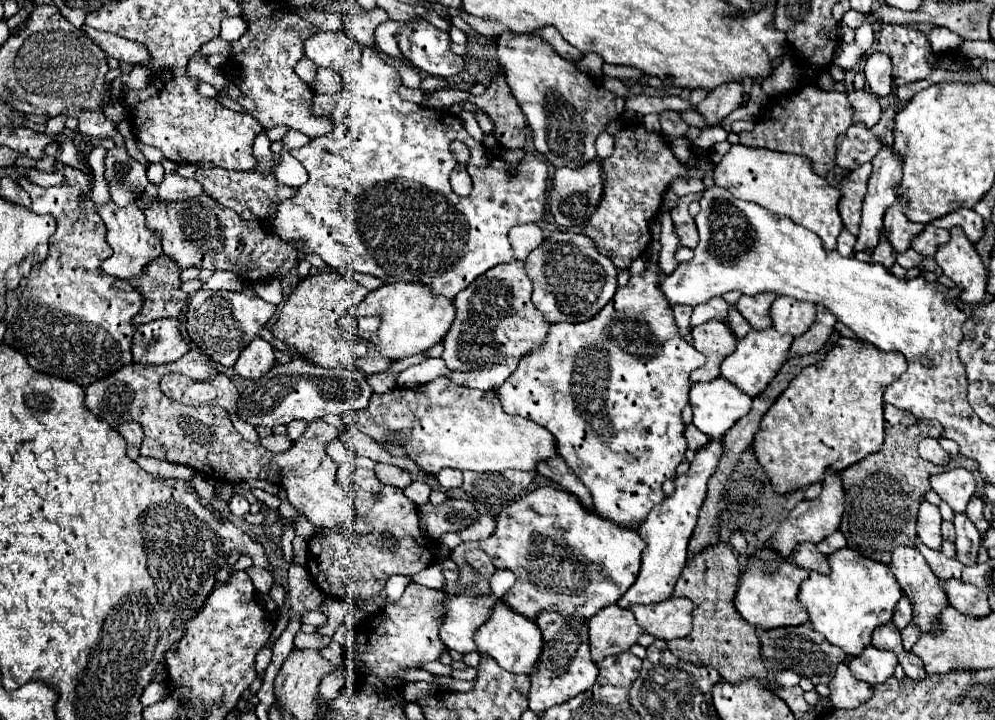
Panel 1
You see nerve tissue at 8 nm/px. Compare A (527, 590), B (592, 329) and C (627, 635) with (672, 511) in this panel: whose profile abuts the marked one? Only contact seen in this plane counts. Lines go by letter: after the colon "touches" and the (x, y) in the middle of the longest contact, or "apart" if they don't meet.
A: touches (639, 567)
B: touches (650, 510)
C: touches (622, 606)

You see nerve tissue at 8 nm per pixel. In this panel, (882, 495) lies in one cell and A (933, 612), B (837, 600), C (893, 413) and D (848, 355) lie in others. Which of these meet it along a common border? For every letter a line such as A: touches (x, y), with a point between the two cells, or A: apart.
A: touches (896, 548)
B: touches (867, 557)
C: touches (902, 424)
D: touches (869, 455)

